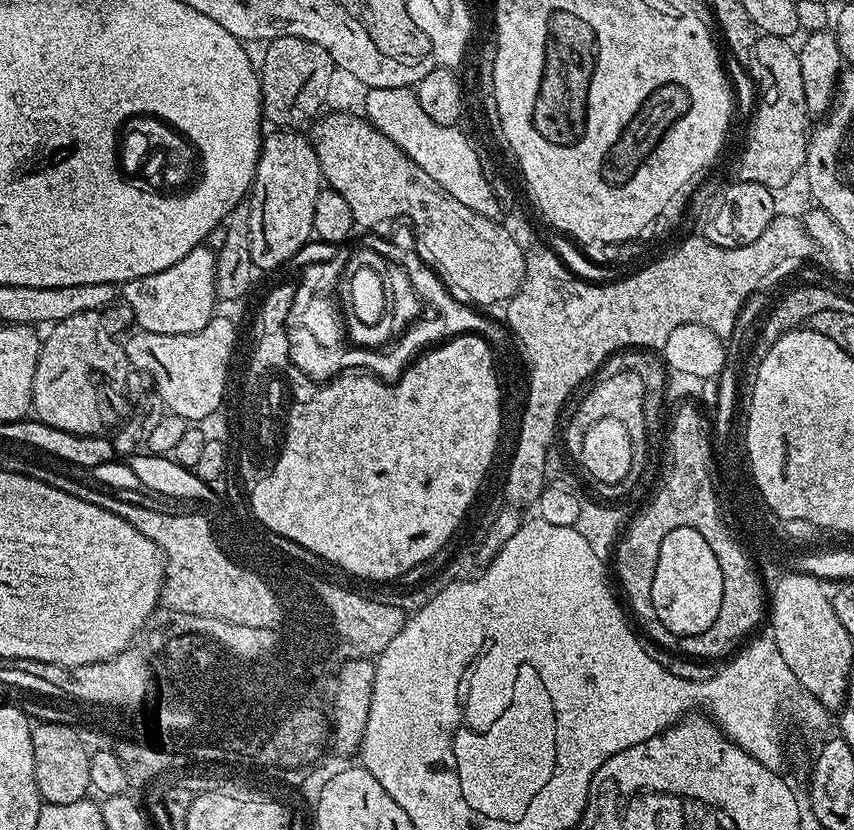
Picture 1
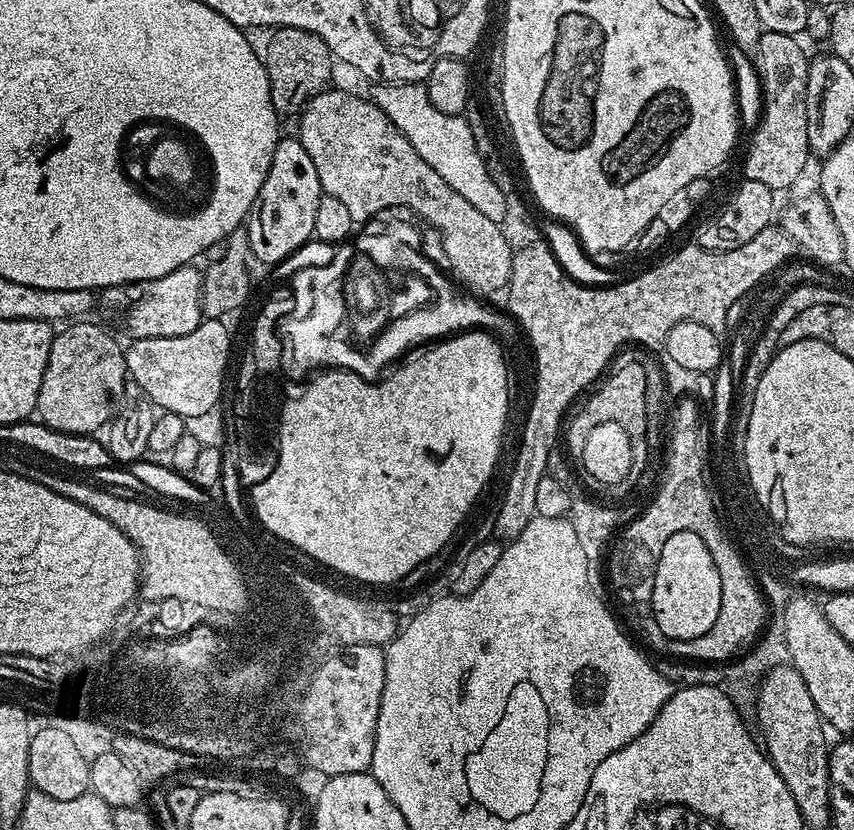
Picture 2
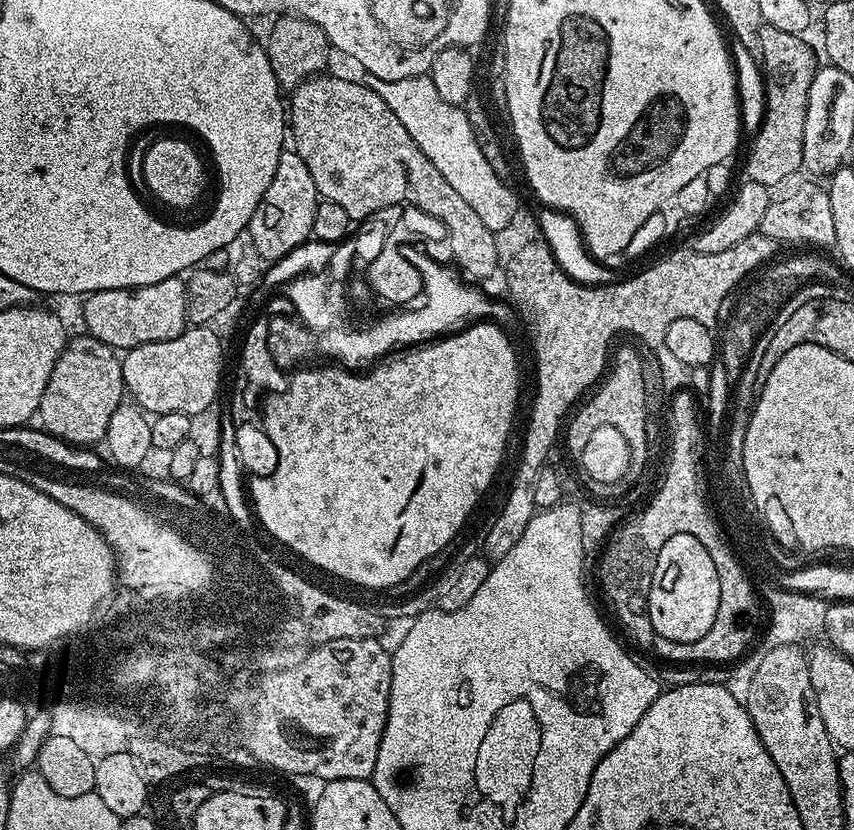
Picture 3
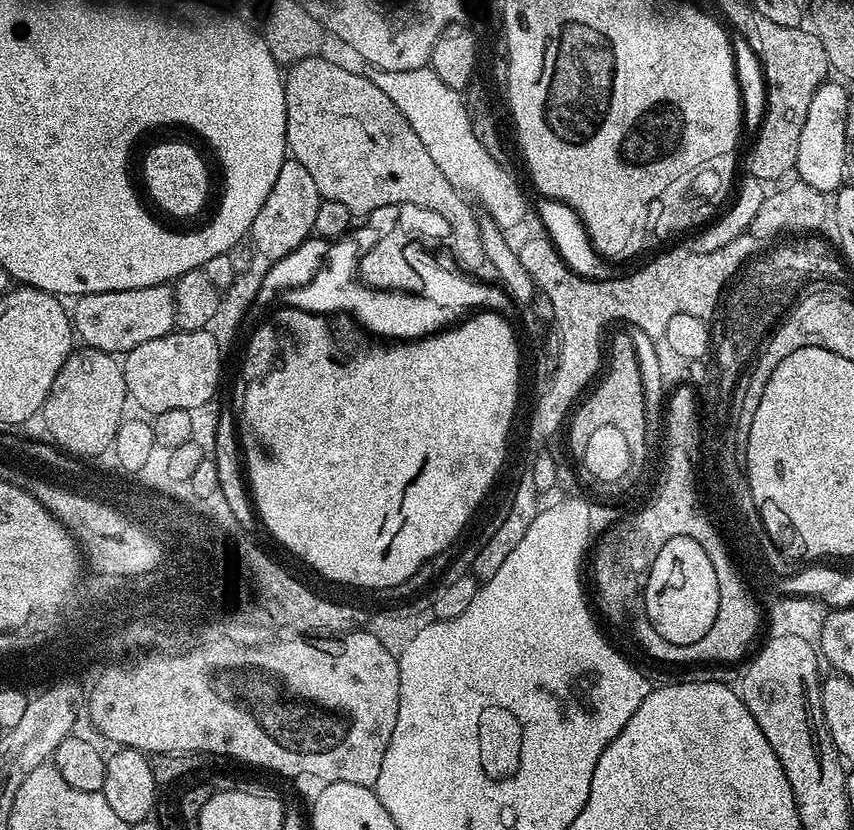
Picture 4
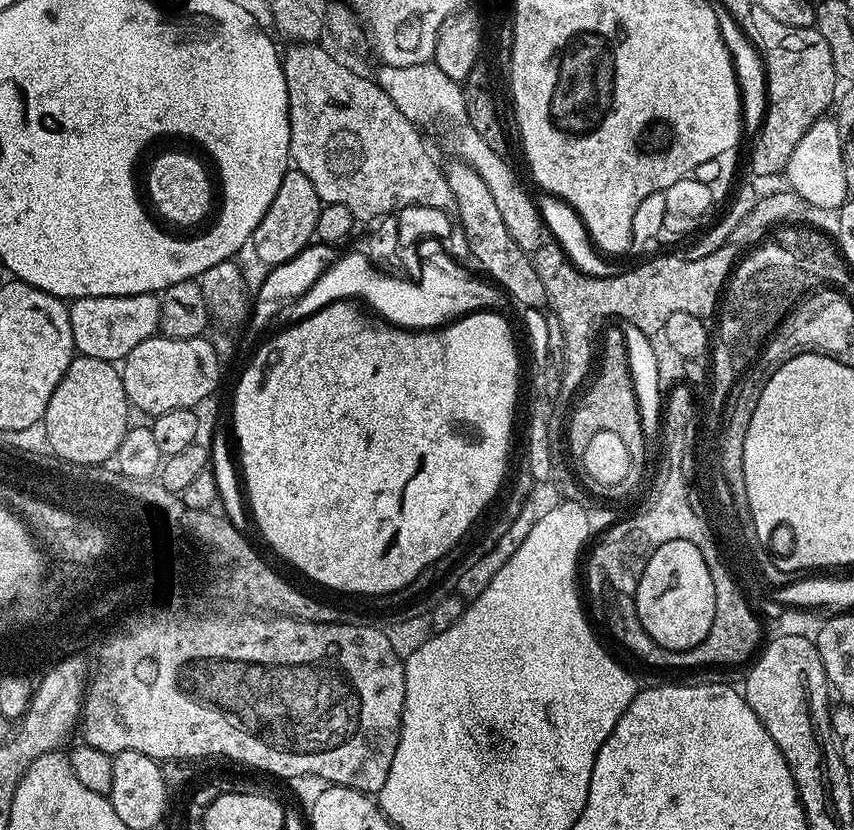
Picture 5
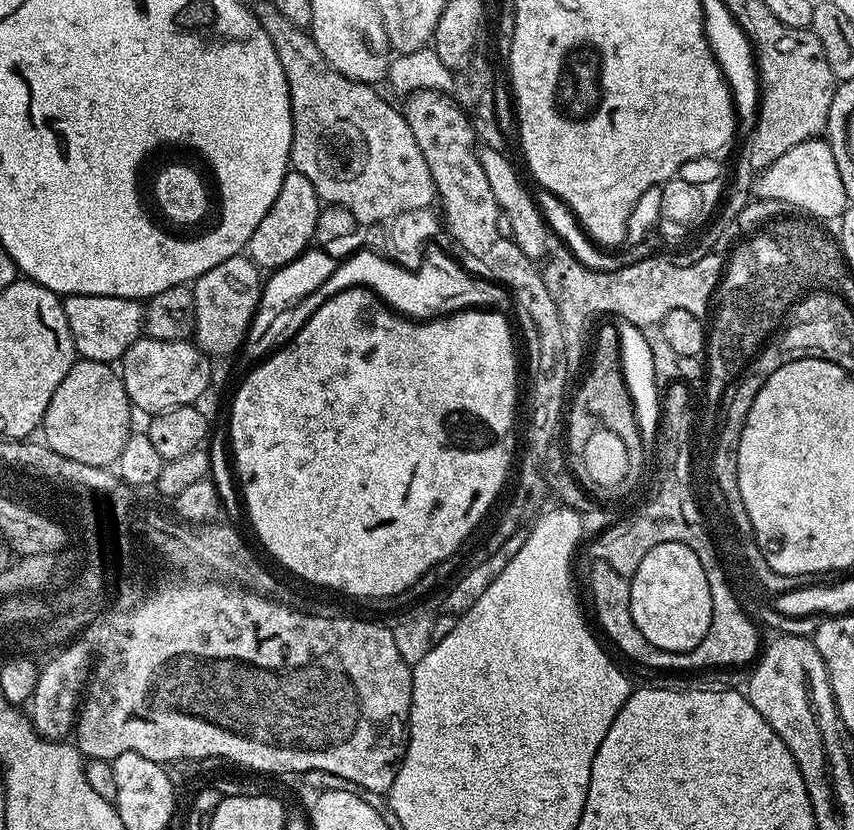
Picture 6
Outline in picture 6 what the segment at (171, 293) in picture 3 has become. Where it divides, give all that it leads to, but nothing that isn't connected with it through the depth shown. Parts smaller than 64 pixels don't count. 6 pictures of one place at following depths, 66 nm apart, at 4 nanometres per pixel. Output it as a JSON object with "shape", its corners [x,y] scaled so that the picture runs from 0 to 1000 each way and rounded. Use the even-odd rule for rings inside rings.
{"shape":[[[75,357],[77,388],[82,393],[90,425],[100,434],[131,439],[169,399],[169,372],[164,361],[149,361],[146,357]]]}

